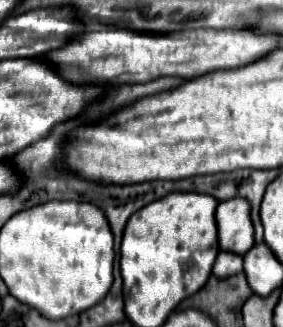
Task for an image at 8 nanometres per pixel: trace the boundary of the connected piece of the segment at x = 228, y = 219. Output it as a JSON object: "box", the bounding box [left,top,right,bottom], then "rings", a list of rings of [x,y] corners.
{"box":[216,198,254,254],"rings":[[[230,198],[216,208],[220,248],[236,254],[246,254],[254,244],[254,226],[250,204],[244,198]]]}

